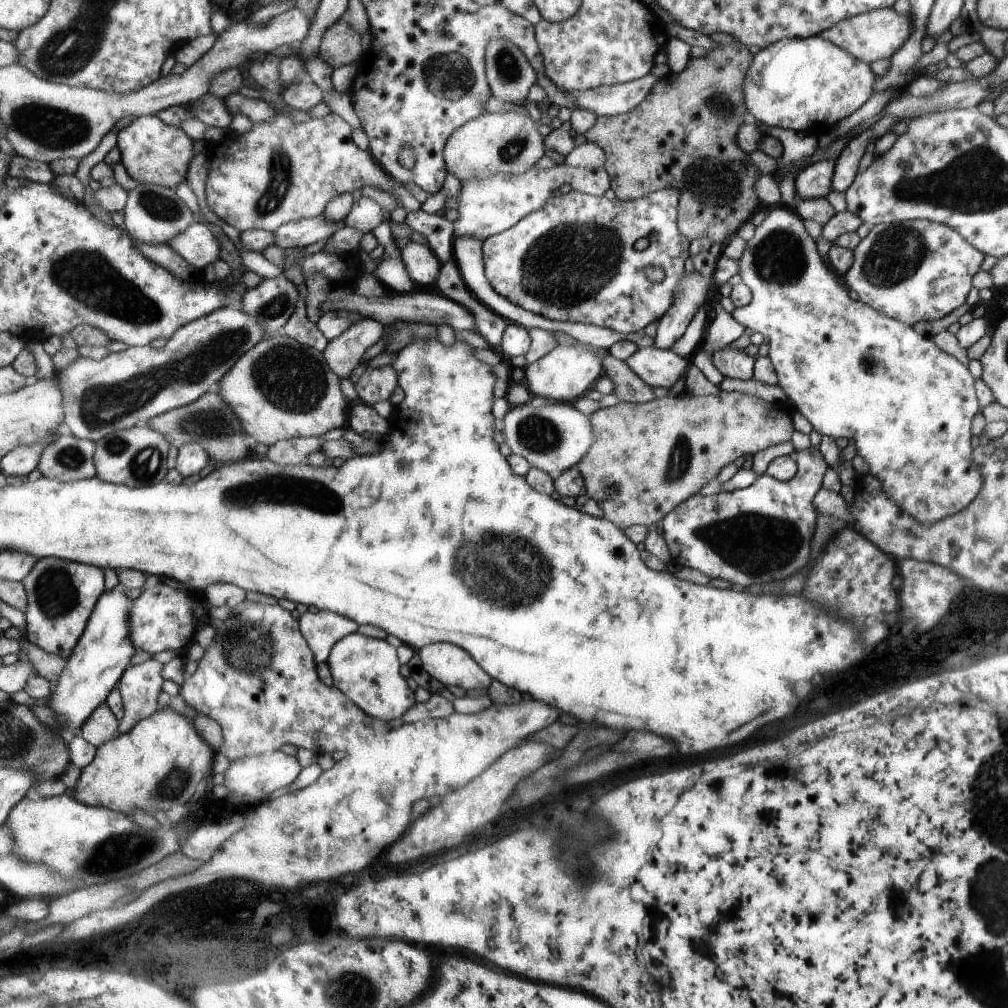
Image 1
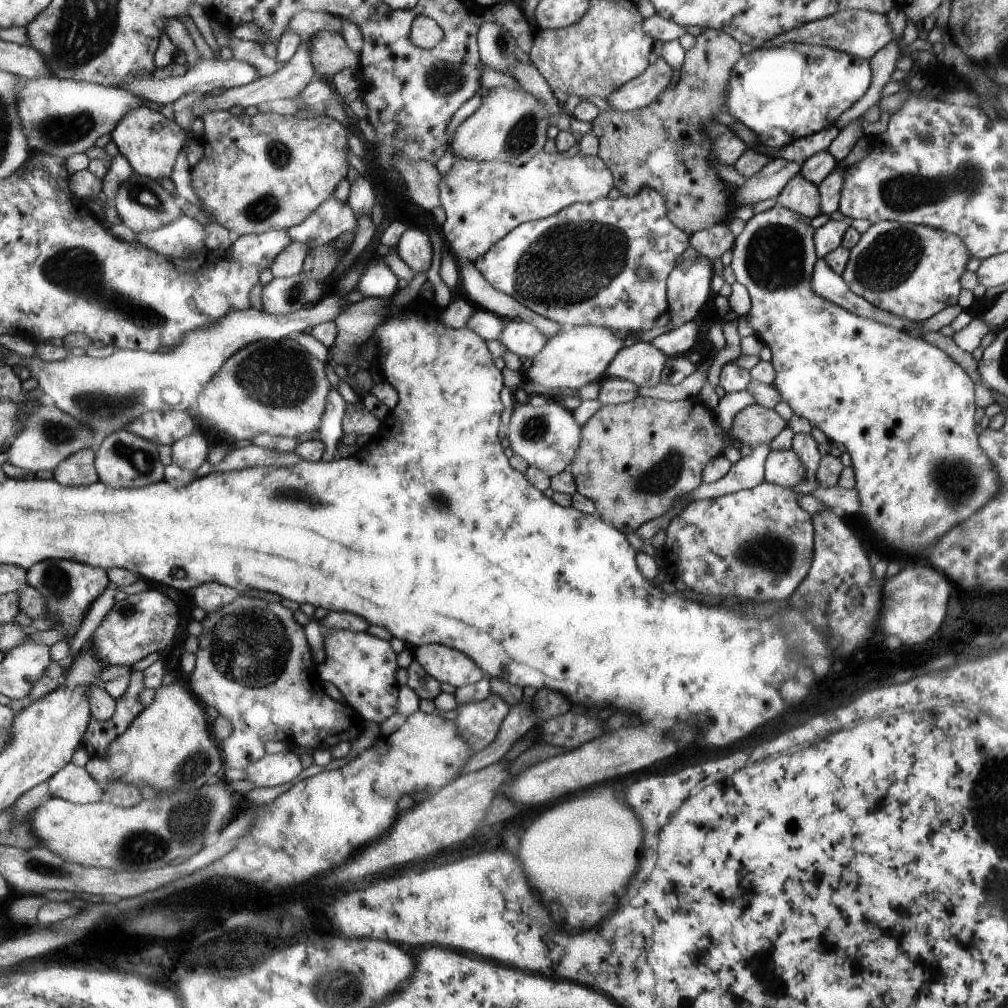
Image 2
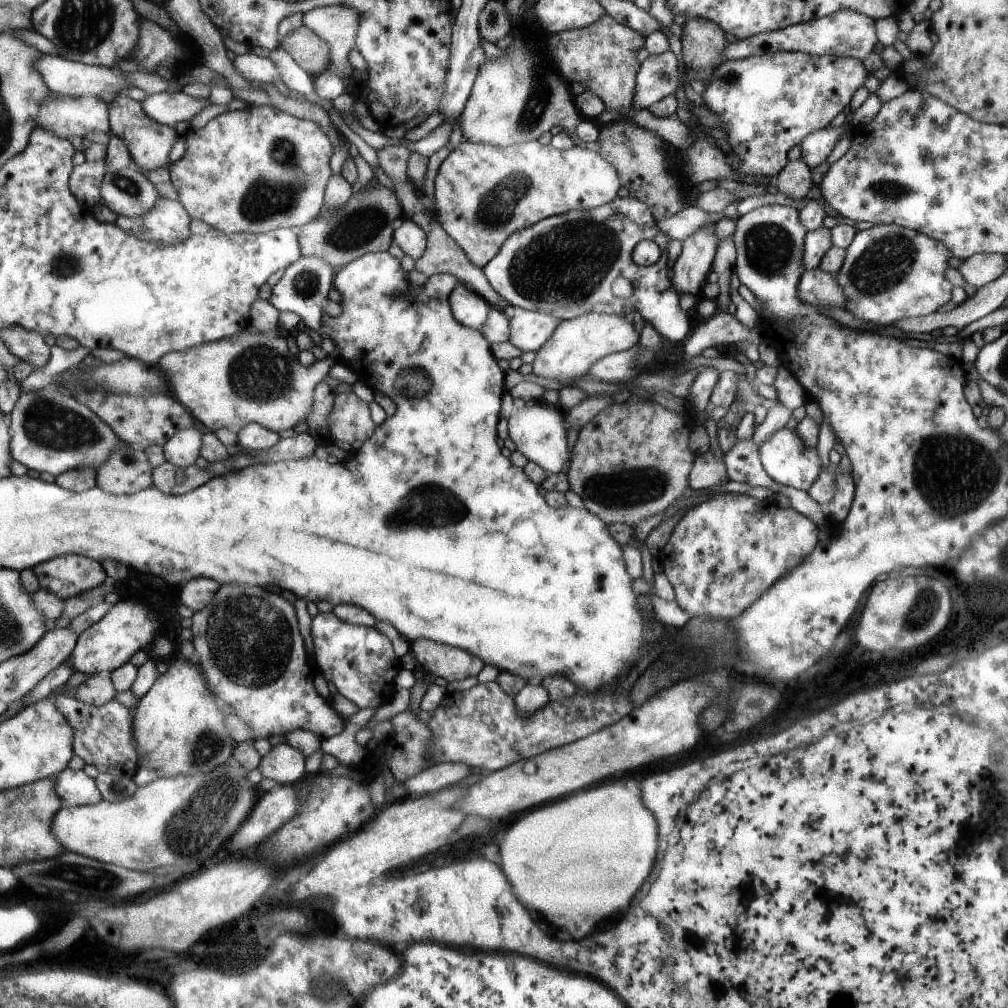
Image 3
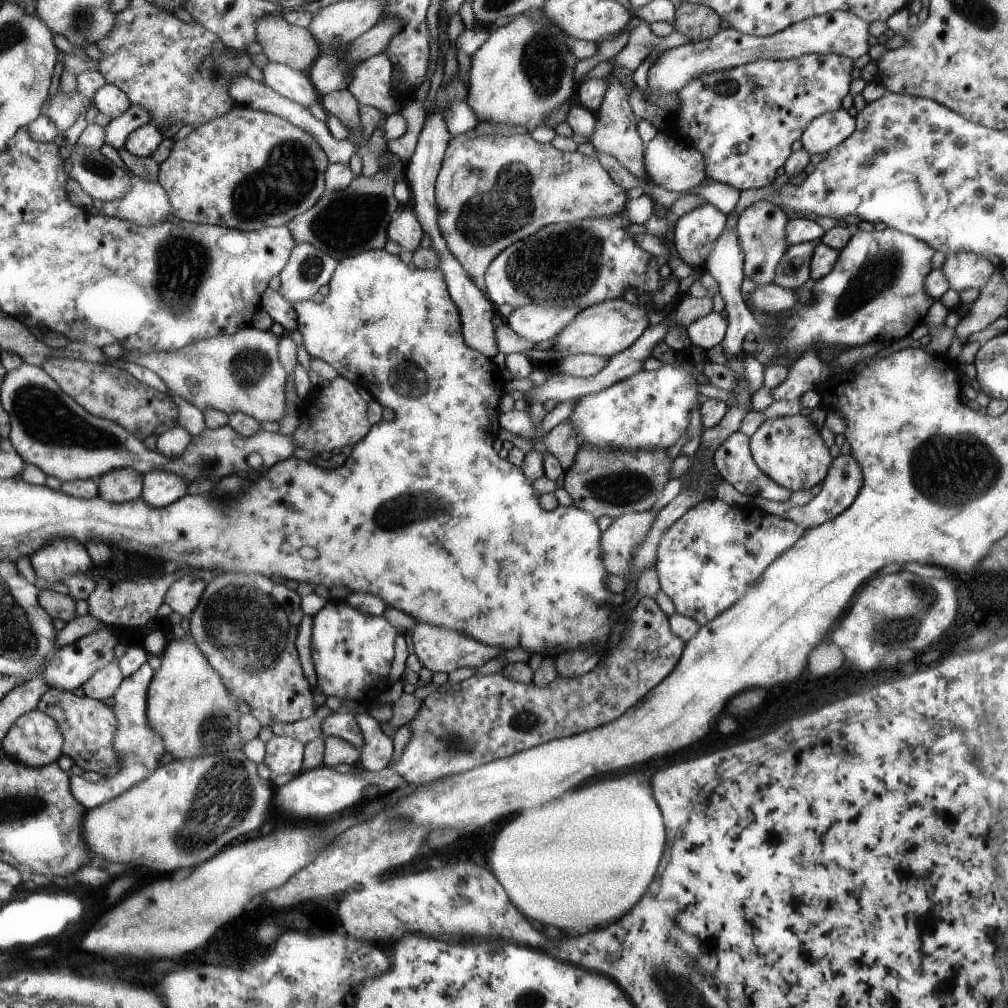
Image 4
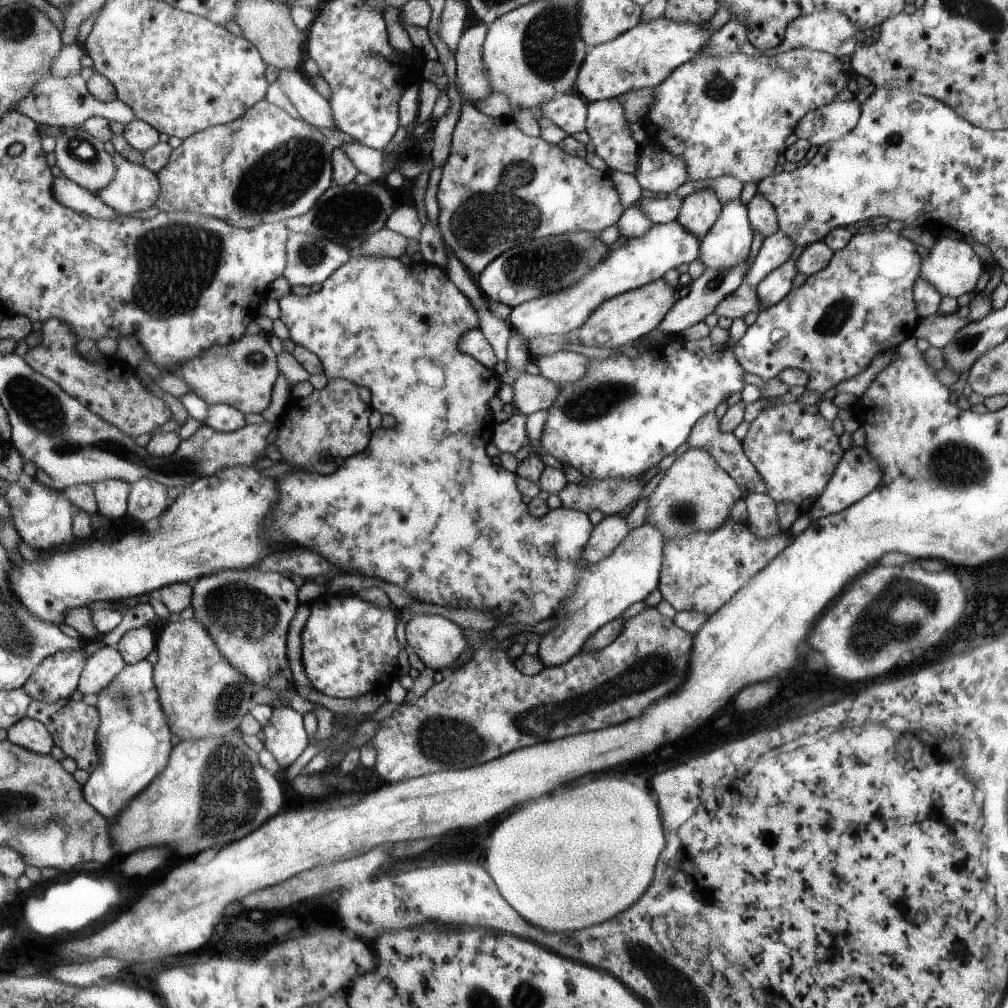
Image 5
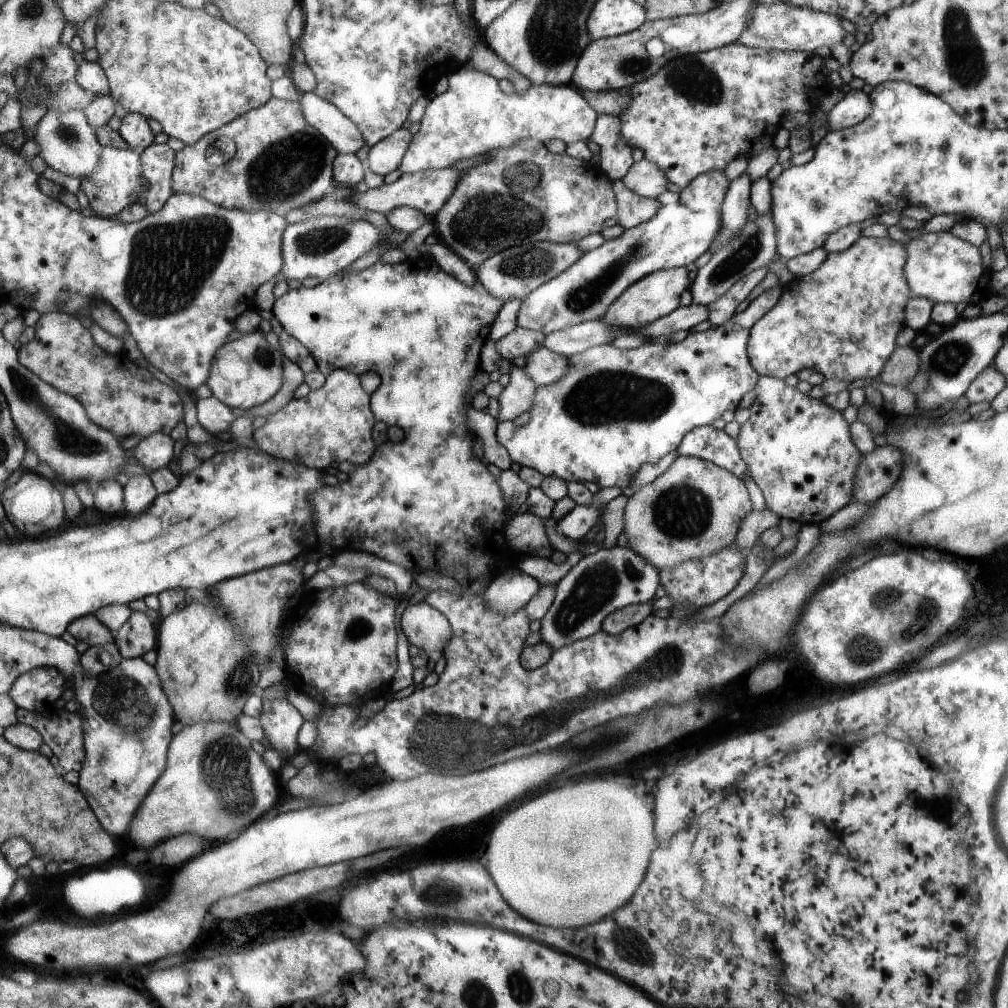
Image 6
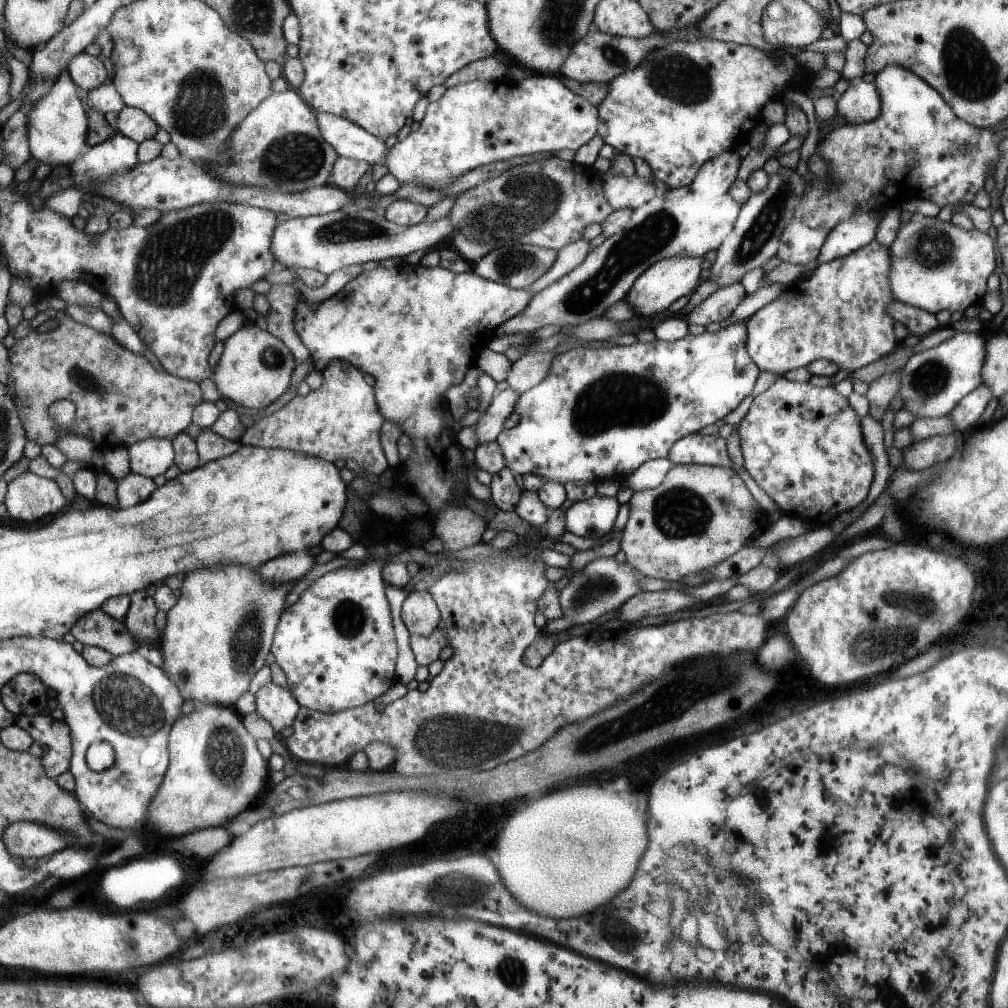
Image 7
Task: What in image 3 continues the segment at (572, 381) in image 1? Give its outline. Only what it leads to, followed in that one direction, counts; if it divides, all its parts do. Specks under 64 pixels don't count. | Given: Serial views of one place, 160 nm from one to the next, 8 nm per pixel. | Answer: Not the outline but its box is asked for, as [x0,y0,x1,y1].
[531,314,639,387]

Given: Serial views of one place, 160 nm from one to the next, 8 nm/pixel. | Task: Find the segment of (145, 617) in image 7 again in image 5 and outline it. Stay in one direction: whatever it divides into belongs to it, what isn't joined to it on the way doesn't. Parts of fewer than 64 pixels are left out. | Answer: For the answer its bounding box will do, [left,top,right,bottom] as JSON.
[115,625,159,665]

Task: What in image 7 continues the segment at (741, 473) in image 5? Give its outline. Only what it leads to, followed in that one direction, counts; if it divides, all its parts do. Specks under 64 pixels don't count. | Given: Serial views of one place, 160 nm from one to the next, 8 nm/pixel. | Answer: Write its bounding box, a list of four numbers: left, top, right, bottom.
[666,433,732,467]

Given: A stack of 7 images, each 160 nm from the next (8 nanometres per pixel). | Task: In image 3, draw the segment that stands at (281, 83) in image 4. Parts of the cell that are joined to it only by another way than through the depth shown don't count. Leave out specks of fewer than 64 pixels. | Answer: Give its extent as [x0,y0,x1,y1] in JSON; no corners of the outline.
[234,53,282,86]

